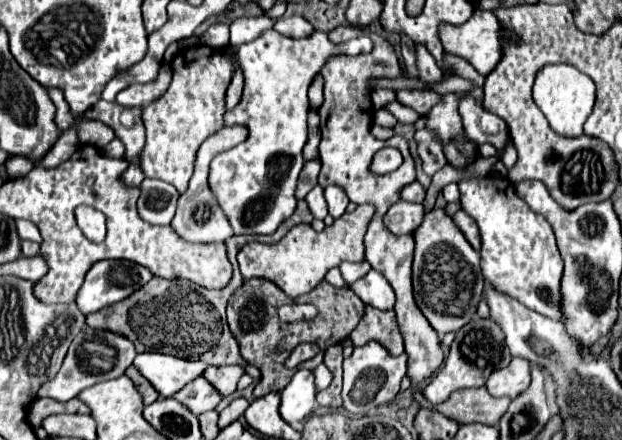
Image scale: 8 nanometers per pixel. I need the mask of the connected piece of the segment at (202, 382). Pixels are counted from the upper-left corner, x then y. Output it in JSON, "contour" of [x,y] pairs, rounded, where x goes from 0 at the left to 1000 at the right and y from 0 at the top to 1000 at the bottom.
{"contour":[[[320,857],[317,866],[307,866],[304,875],[297,875],[291,893],[278,898],[278,907],[285,907],[288,916],[297,916],[304,934],[310,934],[310,943],[323,943],[330,934],[346,930],[359,902],[352,898],[349,884],[342,884],[342,875],[336,875],[330,857]]]}

